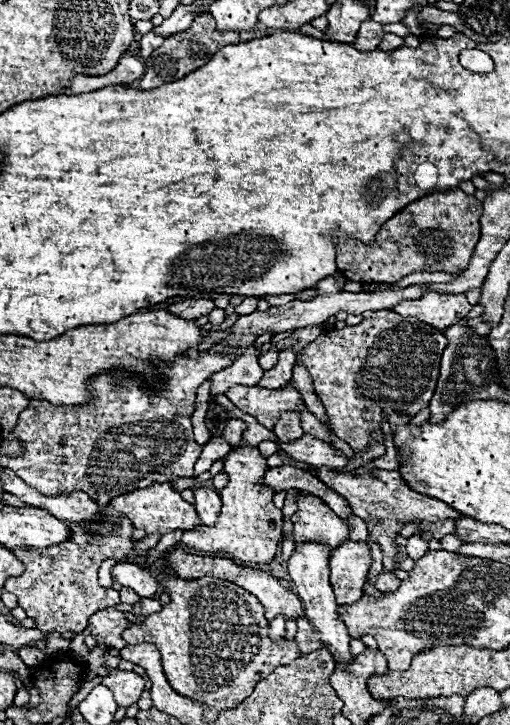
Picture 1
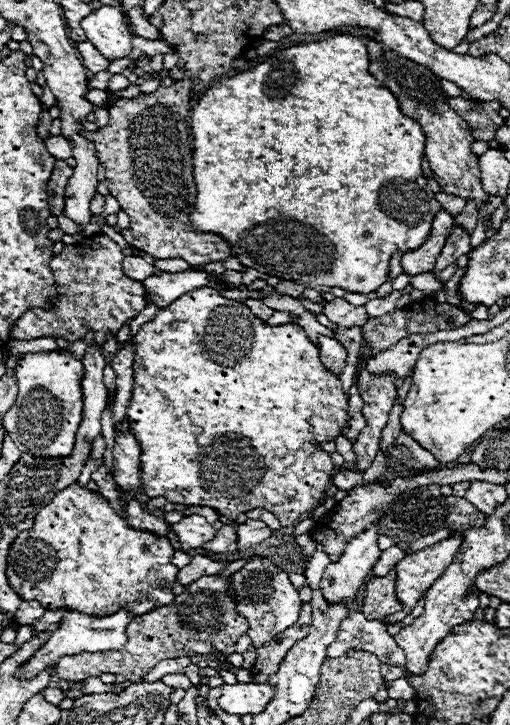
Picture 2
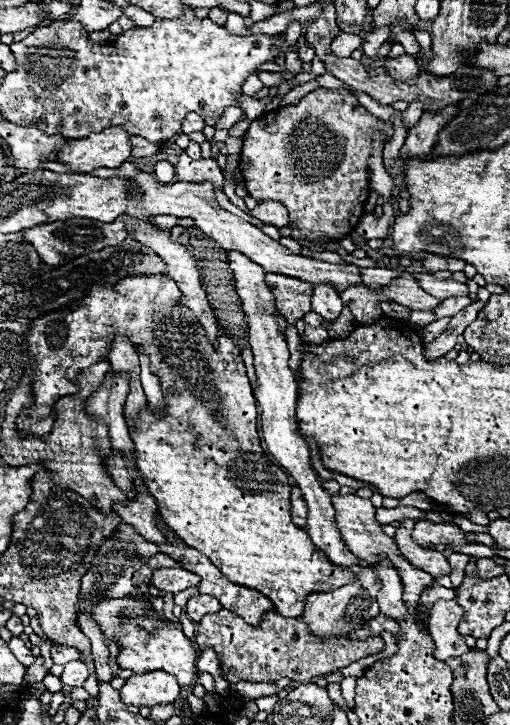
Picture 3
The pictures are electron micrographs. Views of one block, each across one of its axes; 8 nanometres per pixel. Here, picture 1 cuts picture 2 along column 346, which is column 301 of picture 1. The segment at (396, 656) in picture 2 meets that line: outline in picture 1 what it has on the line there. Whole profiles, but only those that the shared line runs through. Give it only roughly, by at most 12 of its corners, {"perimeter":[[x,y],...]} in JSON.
{"perimeter":[[306,616],[298,618],[294,640],[302,654],[324,646]]}

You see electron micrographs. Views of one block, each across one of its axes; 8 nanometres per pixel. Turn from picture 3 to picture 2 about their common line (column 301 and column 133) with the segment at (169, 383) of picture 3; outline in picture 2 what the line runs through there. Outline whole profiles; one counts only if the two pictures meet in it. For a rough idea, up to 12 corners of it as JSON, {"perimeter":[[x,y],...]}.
{"perimeter":[[70,484],[8,554],[46,610],[174,600],[168,538]]}

